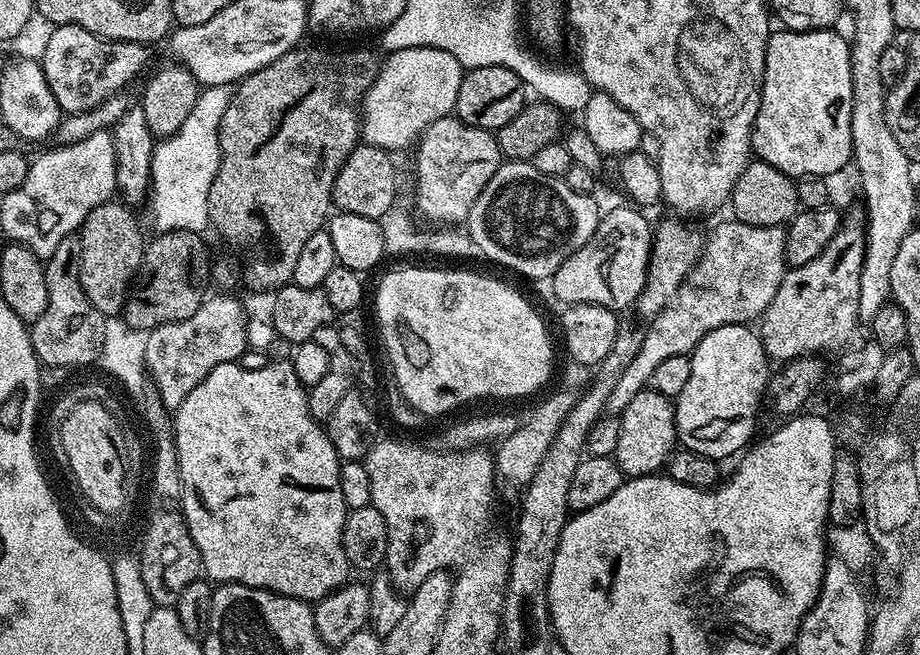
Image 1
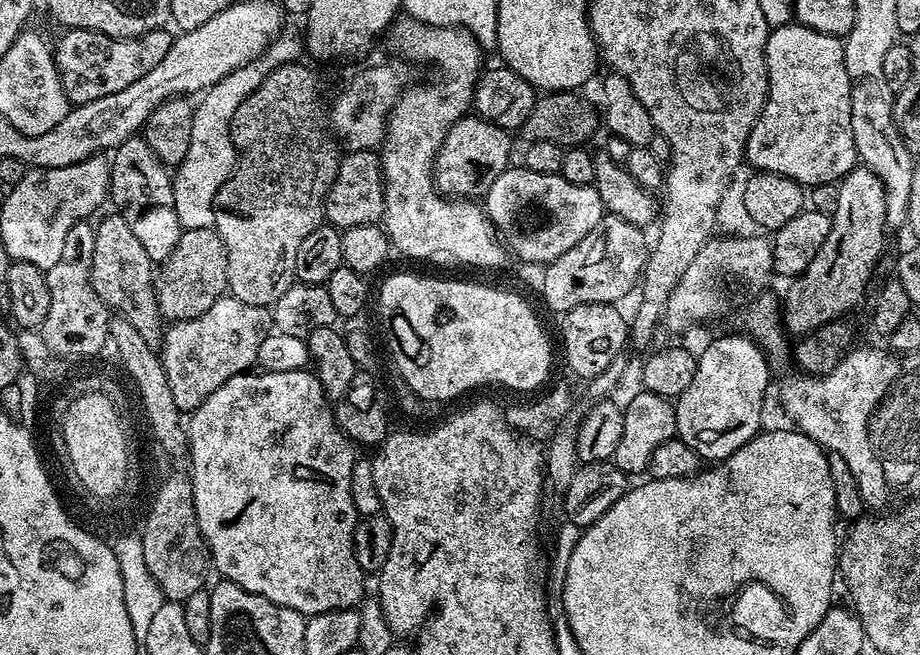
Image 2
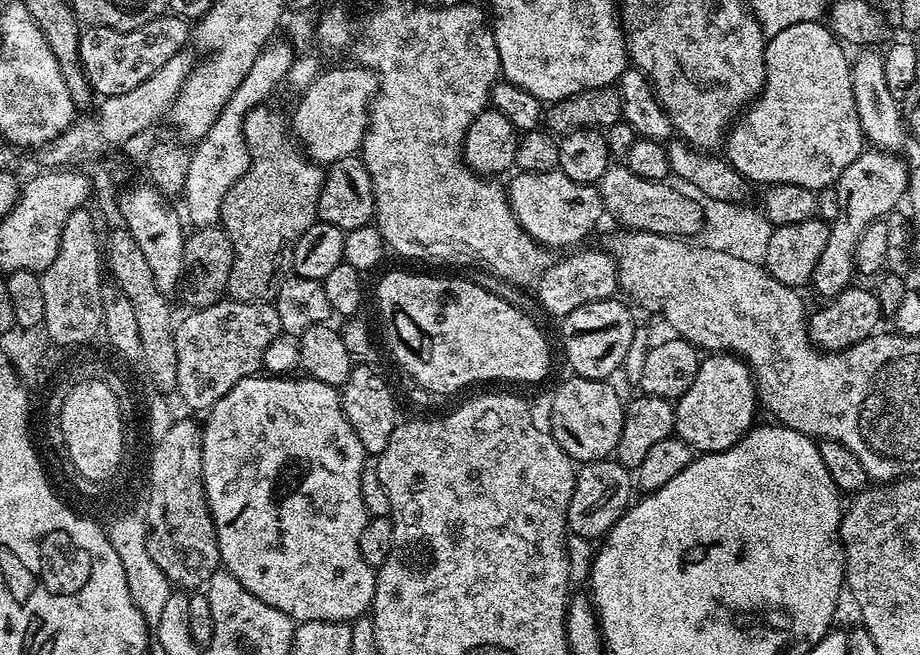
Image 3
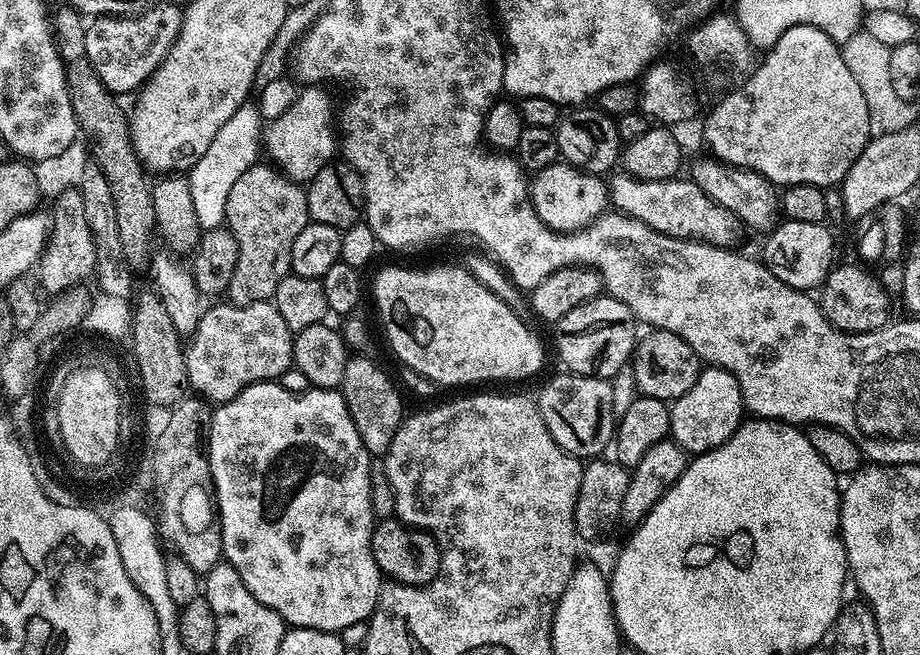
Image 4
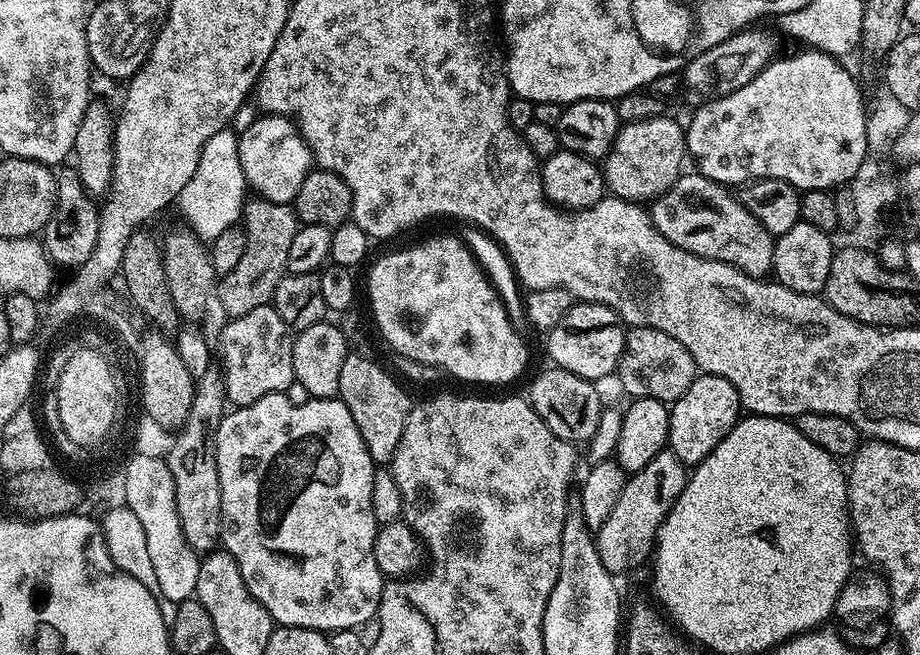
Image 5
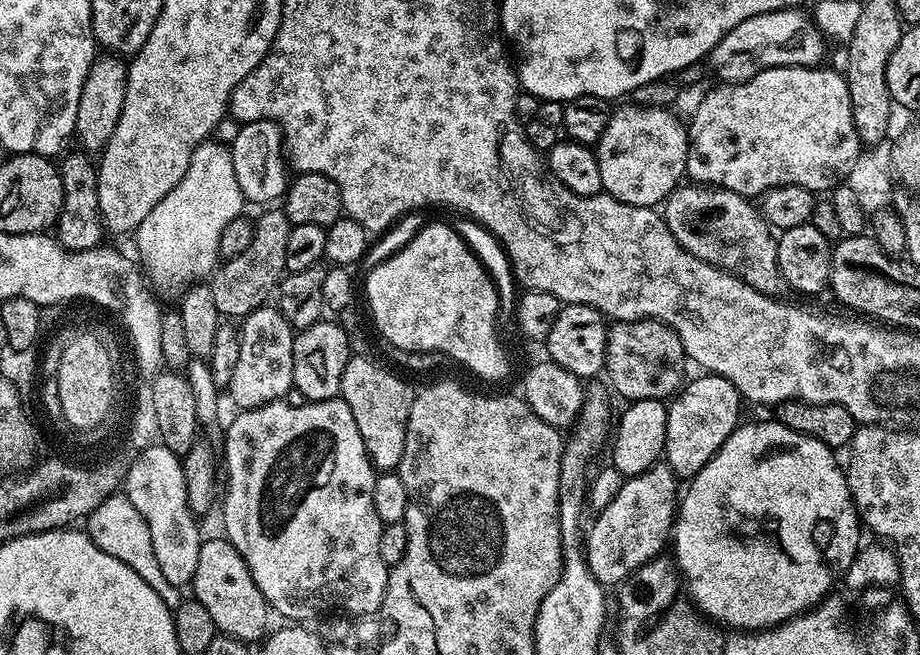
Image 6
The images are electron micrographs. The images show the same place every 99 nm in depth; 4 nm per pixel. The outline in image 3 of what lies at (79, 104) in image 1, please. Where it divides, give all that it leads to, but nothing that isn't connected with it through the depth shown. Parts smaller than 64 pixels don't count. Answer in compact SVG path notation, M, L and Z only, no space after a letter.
M165 14L146 22L146 26L138 26L134 30L118 30L117 28L107 28L106 26L88 26L80 33L80 61L82 70L90 82L93 93L97 97L121 96L134 90L134 86L142 86L146 78L150 78L170 58L174 58L179 52L185 51L190 44L190 24L183 16L175 14Z

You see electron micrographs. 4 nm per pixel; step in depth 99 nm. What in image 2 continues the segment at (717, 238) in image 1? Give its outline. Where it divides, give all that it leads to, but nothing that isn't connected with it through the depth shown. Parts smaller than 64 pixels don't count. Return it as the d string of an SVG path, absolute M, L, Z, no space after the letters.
M756 235L760 236L724 236L721 240L709 238L702 250L694 254L694 262L686 266L682 278L678 278L668 299L667 319L677 320L680 324L700 324L703 320L714 319L728 304L720 289L724 276L741 280L744 284L764 284L773 279L772 241L767 235Z

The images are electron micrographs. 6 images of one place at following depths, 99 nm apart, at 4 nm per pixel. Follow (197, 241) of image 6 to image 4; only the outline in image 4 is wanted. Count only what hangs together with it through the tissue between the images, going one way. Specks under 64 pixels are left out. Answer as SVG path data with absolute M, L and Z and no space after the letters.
M246 102L235 112L214 134L214 142L202 158L198 158L196 165L187 173L186 179L190 186L190 194L194 197L194 210L198 213L198 222L201 229L218 228L224 224L226 214L226 198L230 198L230 190L250 166L257 163L262 152L262 124L260 128L260 112L251 108L251 103Z

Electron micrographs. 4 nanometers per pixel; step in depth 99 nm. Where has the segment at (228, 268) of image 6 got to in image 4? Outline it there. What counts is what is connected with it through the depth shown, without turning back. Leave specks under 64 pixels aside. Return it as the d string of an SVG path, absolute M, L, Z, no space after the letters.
M257 162L234 182L230 190L230 198L226 198L226 214L224 224L238 238L238 263L234 265L234 274L230 277L230 286L226 293L227 299L238 306L250 306L254 302L272 300L278 290L278 282L290 275L292 263L290 250L294 250L294 238L302 234L309 224L308 193L301 185L282 175L275 167L267 163Z

